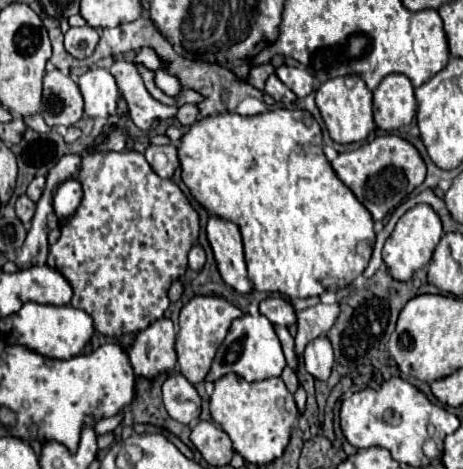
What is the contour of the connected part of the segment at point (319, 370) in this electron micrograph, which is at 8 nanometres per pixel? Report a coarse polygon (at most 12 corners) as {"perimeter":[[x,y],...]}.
{"perimeter":[[327,337],[307,343],[305,369],[327,381],[333,367],[333,347]]}

